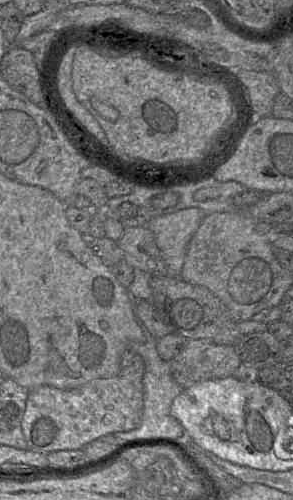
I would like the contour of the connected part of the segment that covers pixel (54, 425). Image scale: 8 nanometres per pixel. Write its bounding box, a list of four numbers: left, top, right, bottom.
[21,350,143,454]

